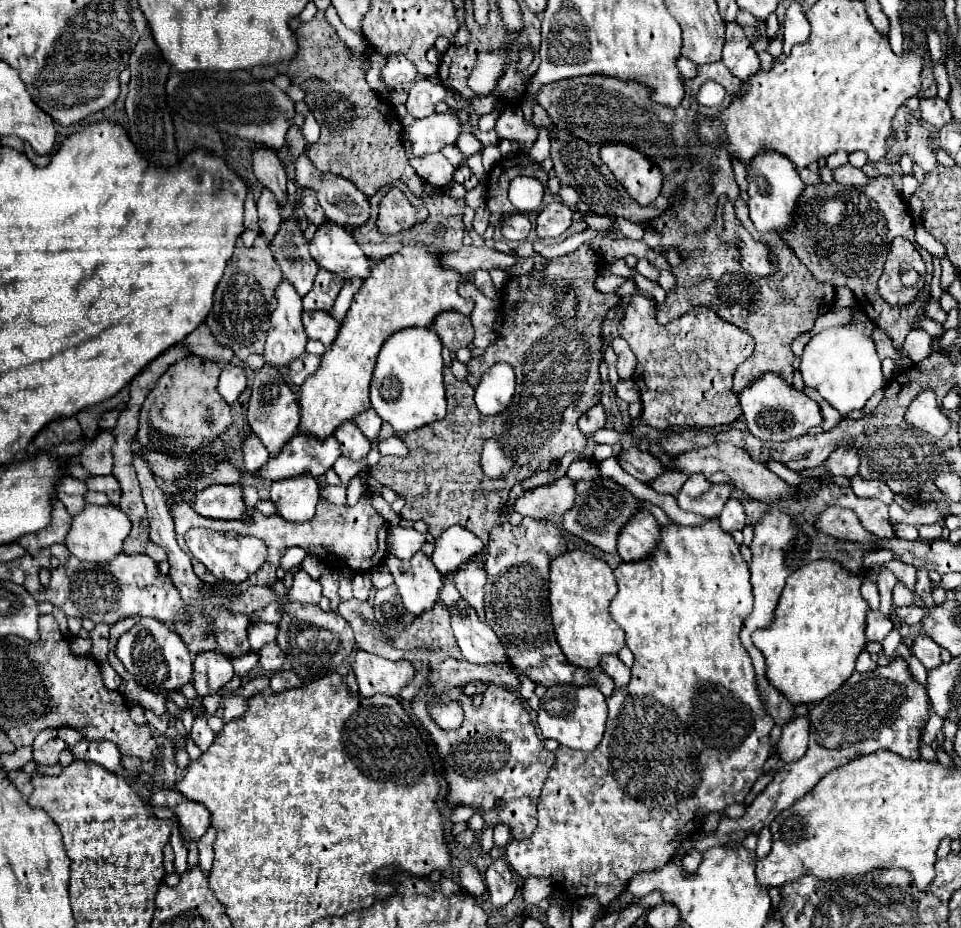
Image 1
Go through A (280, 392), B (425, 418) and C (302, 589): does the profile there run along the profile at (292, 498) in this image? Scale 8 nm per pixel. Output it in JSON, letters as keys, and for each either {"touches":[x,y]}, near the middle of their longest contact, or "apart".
{"A":"apart","B":"apart","C":"apart"}

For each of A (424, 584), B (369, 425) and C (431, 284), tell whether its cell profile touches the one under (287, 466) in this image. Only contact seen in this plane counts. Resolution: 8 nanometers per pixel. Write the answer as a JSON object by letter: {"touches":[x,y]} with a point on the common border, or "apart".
{"A":"apart","B":"apart","C":{"touches":[315,437]}}

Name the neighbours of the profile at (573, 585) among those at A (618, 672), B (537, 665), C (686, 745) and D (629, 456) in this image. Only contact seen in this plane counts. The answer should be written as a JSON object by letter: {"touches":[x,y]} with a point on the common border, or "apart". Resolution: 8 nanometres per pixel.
{"A":{"touches":[605,655]},"B":{"touches":[550,607]},"C":{"touches":[610,604]},"D":"apart"}

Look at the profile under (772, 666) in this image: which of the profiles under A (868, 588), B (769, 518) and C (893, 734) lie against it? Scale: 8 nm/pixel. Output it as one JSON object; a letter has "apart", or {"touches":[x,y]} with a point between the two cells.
{"A":{"touches":[862,594]},"B":{"touches":[773,617]},"C":{"touches":[835,689]}}

